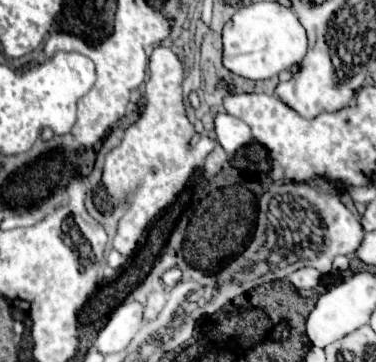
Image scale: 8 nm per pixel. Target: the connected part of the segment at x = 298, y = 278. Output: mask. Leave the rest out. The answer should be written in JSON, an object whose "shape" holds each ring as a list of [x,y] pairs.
{"shape":[[[303,267],[303,269],[297,269],[295,273],[289,275],[289,281],[297,289],[313,289],[319,285],[319,279],[321,279],[321,273],[313,267]]]}

